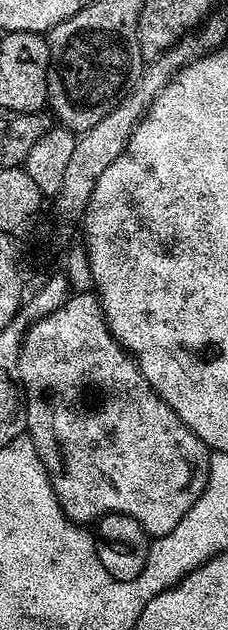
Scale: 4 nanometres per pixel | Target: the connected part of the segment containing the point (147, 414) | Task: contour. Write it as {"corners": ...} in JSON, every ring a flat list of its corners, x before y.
{"corners":[[70,293,68,298,58,310,51,312,46,318,40,319,29,327,25,334,23,349,20,351,19,361,16,363,16,373,19,375,20,385,23,387,23,397,25,403,25,420,27,423,28,437,33,439,35,448,43,460,43,464,55,464,57,454,73,454,69,452,73,446,77,446,77,456,87,454,87,448,91,456,97,458,97,510,104,516,106,514,126,514,132,518,139,518,146,523,161,522,161,530,168,532,187,516,187,512,209,485,209,455,211,453,208,446,183,424,183,420,173,411,165,401,153,391,149,381,141,374,136,361,122,350,117,341,113,339,105,325,105,316,101,313,101,304,96,293,75,294]]}

